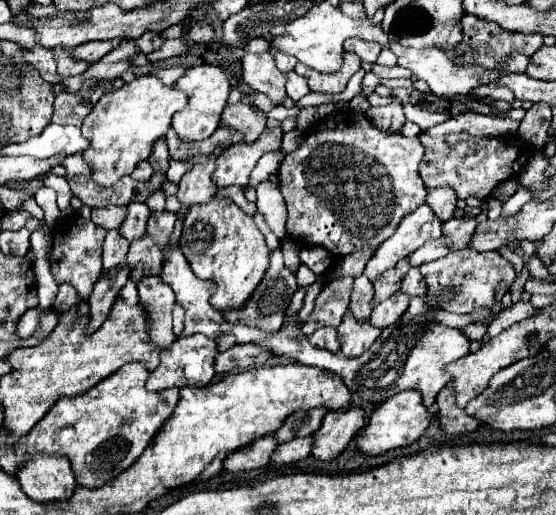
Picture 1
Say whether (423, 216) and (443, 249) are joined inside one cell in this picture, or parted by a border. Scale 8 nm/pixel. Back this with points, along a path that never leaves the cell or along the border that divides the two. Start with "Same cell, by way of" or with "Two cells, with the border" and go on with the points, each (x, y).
Two cells, with the border (407, 258), (413, 252), (415, 252), (415, 250), (418, 250), (421, 246), (423, 246), (425, 242), (442, 237)

